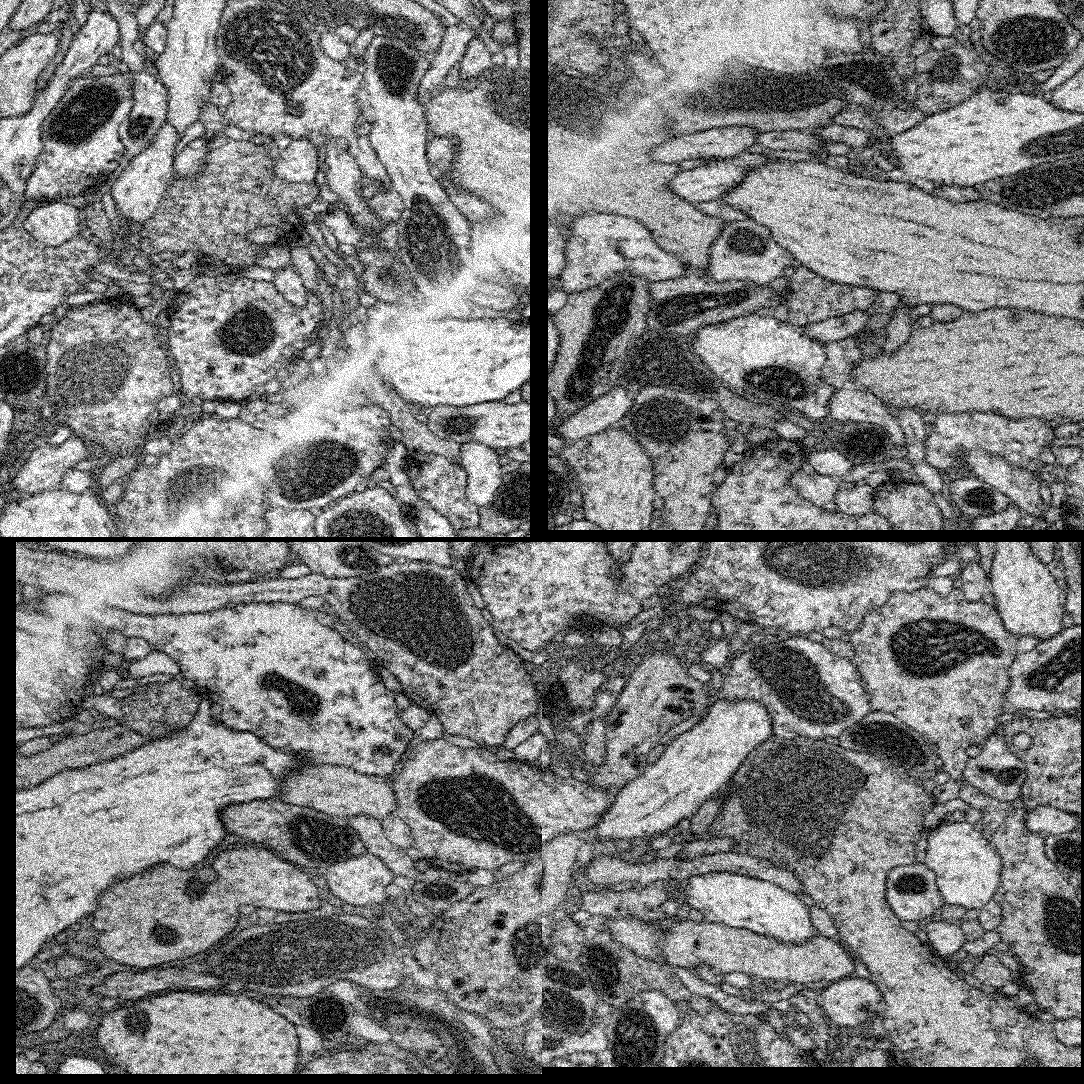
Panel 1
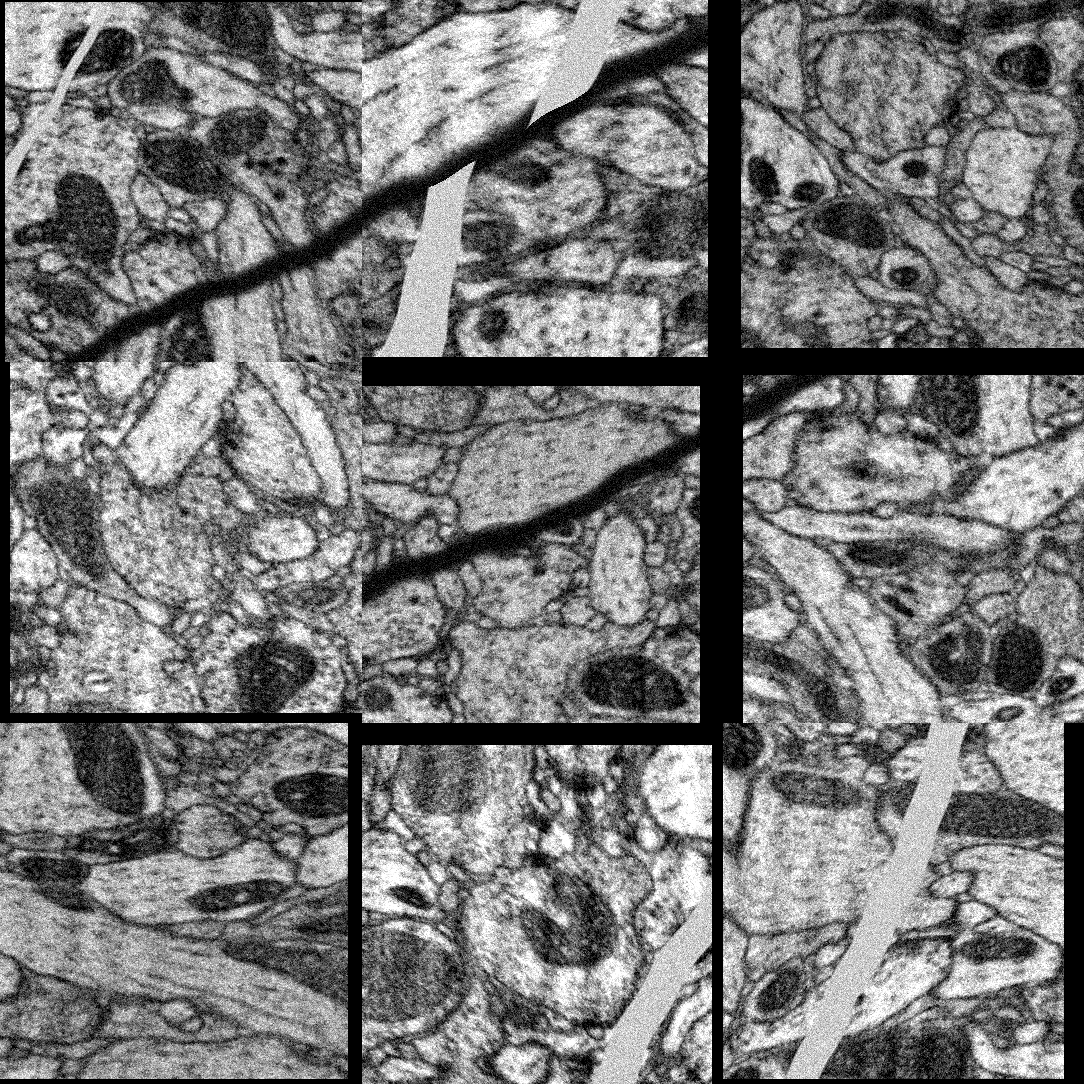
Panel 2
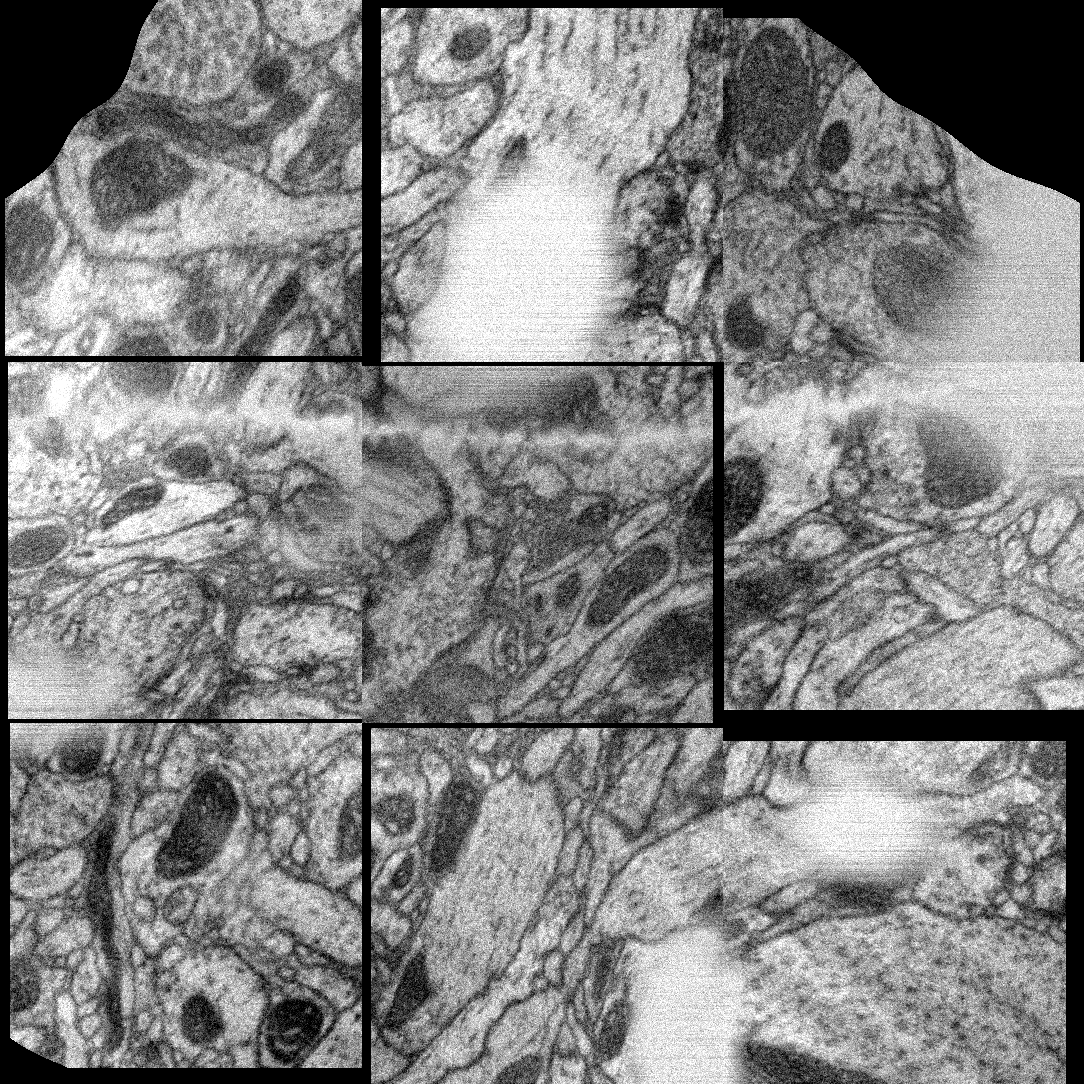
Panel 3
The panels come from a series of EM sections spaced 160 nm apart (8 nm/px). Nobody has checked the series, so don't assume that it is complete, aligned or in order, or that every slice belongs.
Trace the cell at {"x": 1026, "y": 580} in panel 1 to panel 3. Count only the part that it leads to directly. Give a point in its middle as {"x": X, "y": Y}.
{"x": 331, "y": 926}

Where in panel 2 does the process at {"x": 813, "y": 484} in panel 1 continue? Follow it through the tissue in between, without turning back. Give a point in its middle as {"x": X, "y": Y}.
{"x": 513, "y": 685}

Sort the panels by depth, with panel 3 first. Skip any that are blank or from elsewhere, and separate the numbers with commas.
3, 2, 1

